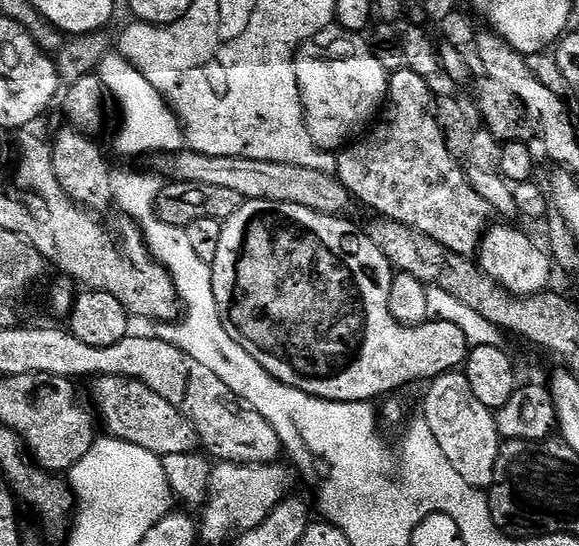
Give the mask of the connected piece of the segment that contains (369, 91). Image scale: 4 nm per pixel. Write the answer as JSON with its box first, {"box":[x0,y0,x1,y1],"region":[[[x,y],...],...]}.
{"box":[294,27,388,147],"region":[[[341,27],[325,29],[298,46],[294,62],[298,96],[303,106],[314,112],[308,117],[308,125],[314,128],[313,136],[324,136],[326,129],[334,125],[334,141],[338,147],[345,146],[370,113],[377,114],[386,100],[388,70],[380,67],[376,55],[370,53],[369,44],[362,39],[359,34],[348,33]]]}

